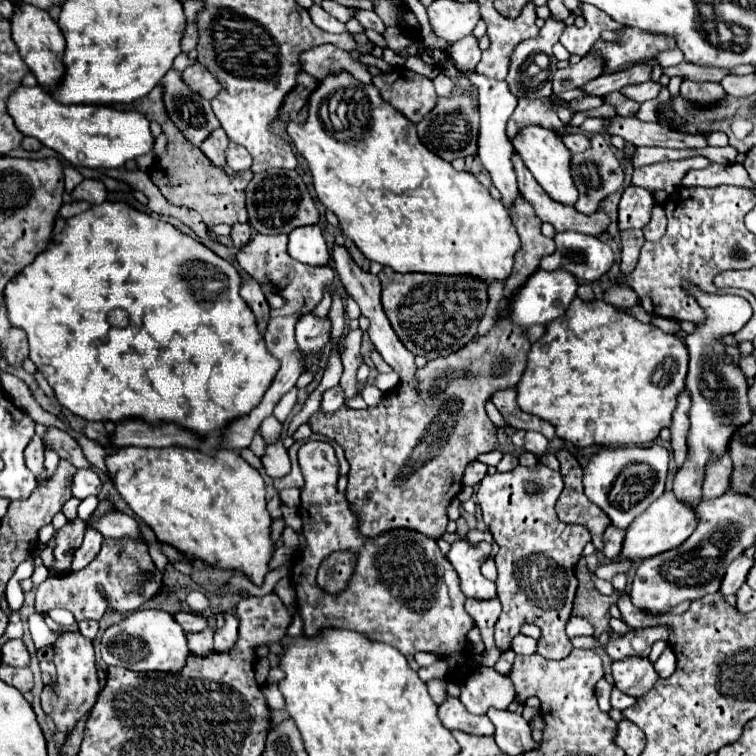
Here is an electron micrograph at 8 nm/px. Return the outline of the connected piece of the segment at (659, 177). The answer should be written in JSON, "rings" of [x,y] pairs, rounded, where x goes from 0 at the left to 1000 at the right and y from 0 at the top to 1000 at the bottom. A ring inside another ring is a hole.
{"rings":[[[914,208],[903,213],[880,213],[880,216],[866,216],[866,218],[853,218],[848,224],[840,224],[837,229],[837,242],[843,247],[856,250],[858,255],[880,250],[882,255],[890,255],[896,247],[901,247],[901,234],[911,224],[930,224],[940,218],[935,208]]]}

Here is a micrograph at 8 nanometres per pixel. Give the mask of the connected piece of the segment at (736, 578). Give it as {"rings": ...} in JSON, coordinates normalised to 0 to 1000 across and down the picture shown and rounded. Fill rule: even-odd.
{"rings":[[[975,737],[964,750],[962,750],[962,758],[954,769],[954,776],[951,776],[951,784],[956,790],[962,787],[972,787],[975,779],[985,771],[985,763],[988,763],[988,755],[993,753],[999,742],[996,739],[988,739],[988,737]]]}

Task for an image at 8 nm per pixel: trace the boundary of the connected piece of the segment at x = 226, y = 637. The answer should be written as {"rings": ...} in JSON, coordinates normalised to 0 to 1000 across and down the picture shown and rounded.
{"rings":[[[295,811],[295,816],[298,816],[295,832],[284,835],[284,858],[282,861],[287,861],[287,864],[300,864],[313,851],[316,819],[306,811]]]}

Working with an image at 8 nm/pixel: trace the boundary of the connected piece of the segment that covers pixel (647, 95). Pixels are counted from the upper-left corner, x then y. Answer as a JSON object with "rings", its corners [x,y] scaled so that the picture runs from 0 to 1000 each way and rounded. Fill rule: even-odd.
{"rings":[[[856,107],[856,110],[848,110],[848,112],[835,112],[835,115],[824,115],[821,123],[832,131],[840,131],[843,136],[853,136],[858,131],[866,131],[872,126],[872,120],[877,118],[877,112],[872,107]]]}

